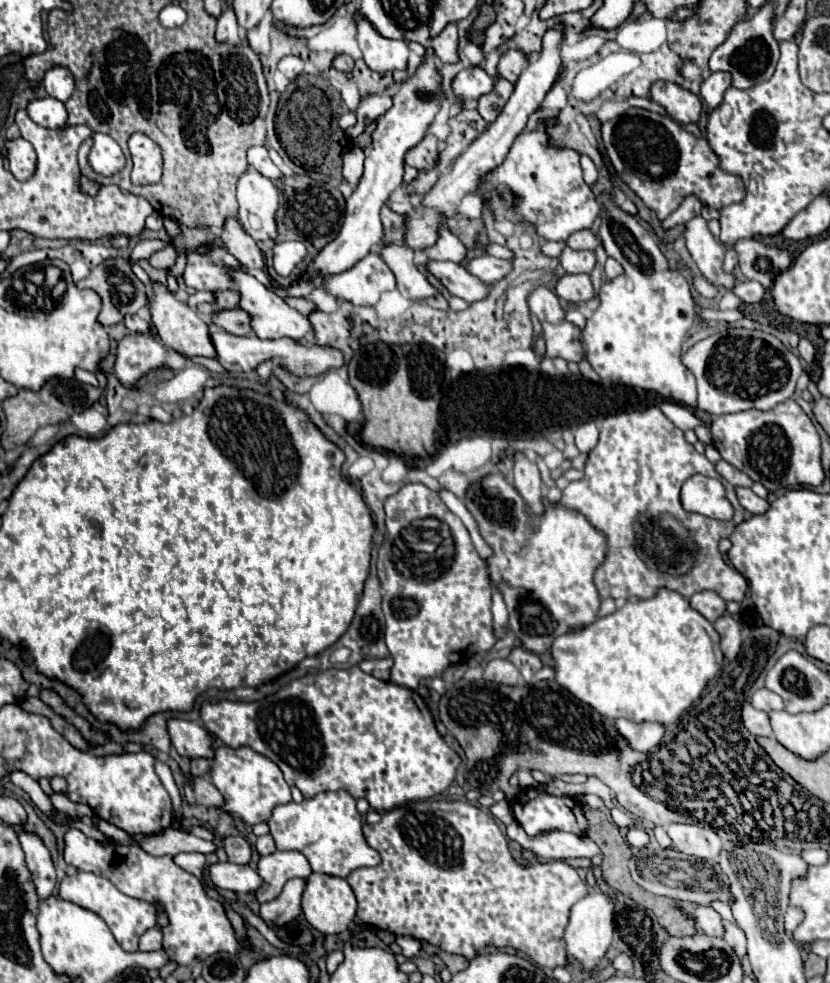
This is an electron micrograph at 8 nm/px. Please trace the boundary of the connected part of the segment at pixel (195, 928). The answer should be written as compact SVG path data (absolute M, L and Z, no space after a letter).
M69 828L69 832L65 834L65 860L67 864L79 870L105 876L123 894L131 898L147 900L151 904L155 900L161 900L169 914L169 926L163 930L163 950L179 966L193 964L197 958L205 960L207 956L217 952L229 952L229 954L239 952L239 942L225 914L223 904L209 898L201 880L185 872L181 866L177 866L171 856L159 856L159 858L149 856L137 844L133 846L117 846L113 842L99 844L97 840L87 838L83 832Z

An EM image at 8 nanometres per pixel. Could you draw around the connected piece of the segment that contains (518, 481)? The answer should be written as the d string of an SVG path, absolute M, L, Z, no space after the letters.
M515 452L513 458L513 484L519 490L519 494L525 498L529 510L533 514L541 514L543 512L543 504L541 504L541 476L539 476L539 468L533 460L529 460L525 456L525 452Z

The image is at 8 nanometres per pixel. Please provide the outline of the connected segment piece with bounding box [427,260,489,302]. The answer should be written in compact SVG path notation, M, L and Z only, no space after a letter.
M431 260L431 264L427 268L453 296L459 296L467 302L477 302L477 300L485 298L489 292L489 286L479 282L475 276L471 276L463 264Z

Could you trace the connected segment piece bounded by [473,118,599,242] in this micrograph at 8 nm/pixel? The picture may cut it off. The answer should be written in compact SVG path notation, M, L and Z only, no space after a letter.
M543 118L537 122L535 130L521 132L503 164L483 176L479 188L473 194L483 200L497 222L529 222L535 226L537 236L545 240L565 242L573 232L589 228L593 224L599 214L599 204L583 180L579 152L551 144L549 128L555 124L555 118Z

